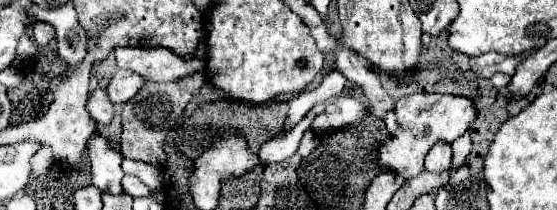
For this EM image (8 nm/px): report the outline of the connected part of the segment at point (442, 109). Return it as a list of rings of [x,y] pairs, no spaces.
[[[412,93],[396,101],[394,107],[398,129],[396,133],[378,147],[376,163],[380,167],[392,169],[404,179],[412,179],[424,171],[424,157],[428,149],[438,143],[452,143],[462,133],[468,131],[472,121],[476,119],[476,109],[472,99],[460,95],[438,95],[438,93]]]

